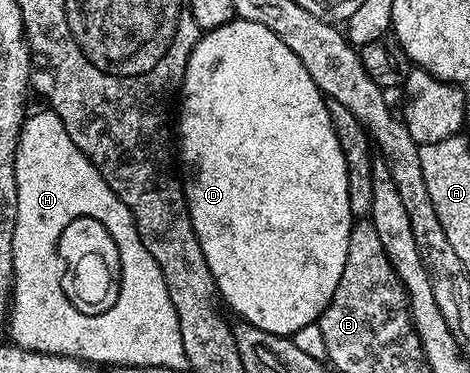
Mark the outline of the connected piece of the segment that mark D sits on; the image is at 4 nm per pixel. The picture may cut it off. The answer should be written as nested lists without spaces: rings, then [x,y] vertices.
[[[237,18],[226,26],[207,29],[196,41],[186,62],[182,99],[178,104],[178,168],[182,173],[184,197],[194,234],[202,246],[206,266],[210,266],[210,274],[216,280],[221,301],[227,307],[229,304],[243,323],[258,326],[258,330],[266,330],[270,334],[291,337],[306,325],[317,323],[330,298],[334,298],[334,290],[338,290],[338,278],[342,278],[342,270],[346,266],[354,223],[346,178],[346,158],[342,154],[338,134],[334,134],[334,126],[330,122],[328,100],[314,78],[306,74],[306,66],[302,66],[298,54],[294,54],[294,50],[290,50],[290,46],[286,46],[286,42],[282,42],[274,30],[266,30],[266,26],[258,26],[258,22]]]

